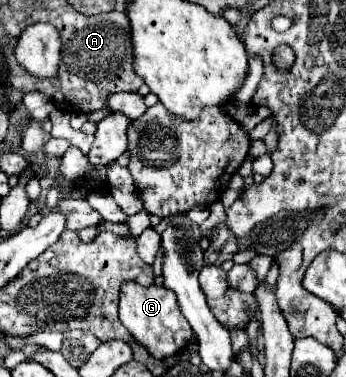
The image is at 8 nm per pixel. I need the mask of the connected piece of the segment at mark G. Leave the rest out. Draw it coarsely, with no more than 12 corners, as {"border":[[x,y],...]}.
{"border":[[124,281],[120,321],[158,359],[194,337],[176,293]]}

